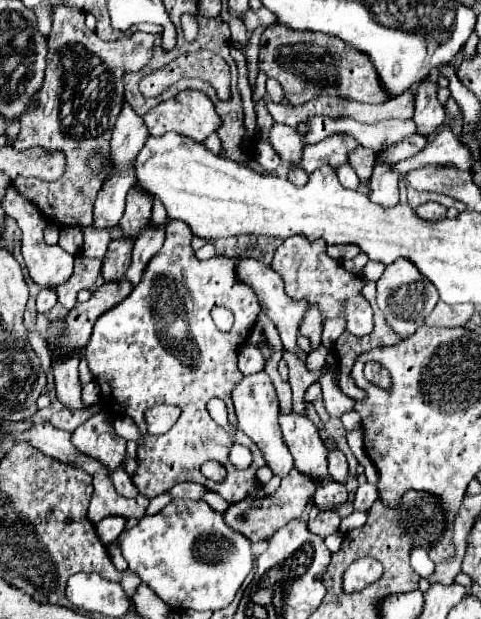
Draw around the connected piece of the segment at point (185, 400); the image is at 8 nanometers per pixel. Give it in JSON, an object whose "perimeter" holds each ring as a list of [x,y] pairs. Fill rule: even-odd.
{"perimeter":[[[167,221],[163,249],[153,257],[153,263],[149,263],[149,267],[145,269],[145,275],[143,275],[141,283],[133,289],[131,297],[125,299],[125,303],[119,303],[117,307],[113,307],[113,311],[107,311],[105,315],[101,315],[101,319],[97,319],[89,347],[85,349],[85,359],[89,363],[89,369],[91,369],[97,385],[101,387],[101,405],[107,411],[113,411],[113,413],[119,411],[119,413],[131,417],[143,435],[143,443],[139,443],[139,447],[137,447],[139,465],[131,477],[131,481],[135,483],[135,487],[139,489],[141,495],[145,495],[147,499],[153,499],[161,493],[167,493],[175,483],[195,481],[195,483],[203,485],[205,489],[221,495],[227,503],[235,503],[245,497],[267,497],[263,485],[257,481],[257,469],[267,465],[261,451],[257,451],[257,445],[243,431],[235,431],[235,435],[229,435],[223,427],[219,427],[209,417],[209,411],[205,407],[207,401],[213,397],[223,399],[227,405],[227,411],[229,411],[231,427],[237,425],[237,417],[235,417],[233,401],[231,401],[233,387],[243,379],[243,375],[237,367],[237,349],[241,343],[245,343],[249,329],[253,327],[253,323],[261,311],[261,305],[257,303],[255,293],[249,291],[249,287],[241,285],[241,281],[237,279],[237,275],[235,275],[237,259],[214,256],[207,261],[197,261],[193,257],[193,249],[191,249],[191,237],[193,235],[191,235],[189,227],[185,227],[185,223]],[[217,305],[227,307],[229,311],[235,313],[235,325],[227,333],[219,331],[211,319],[211,309]],[[151,405],[177,405],[181,409],[177,423],[165,435],[147,433],[143,411]],[[235,443],[249,447],[253,453],[253,461],[247,469],[237,469],[229,461],[229,449]],[[205,461],[221,463],[227,469],[227,479],[223,483],[207,481],[199,471],[201,463],[205,463]]]}

